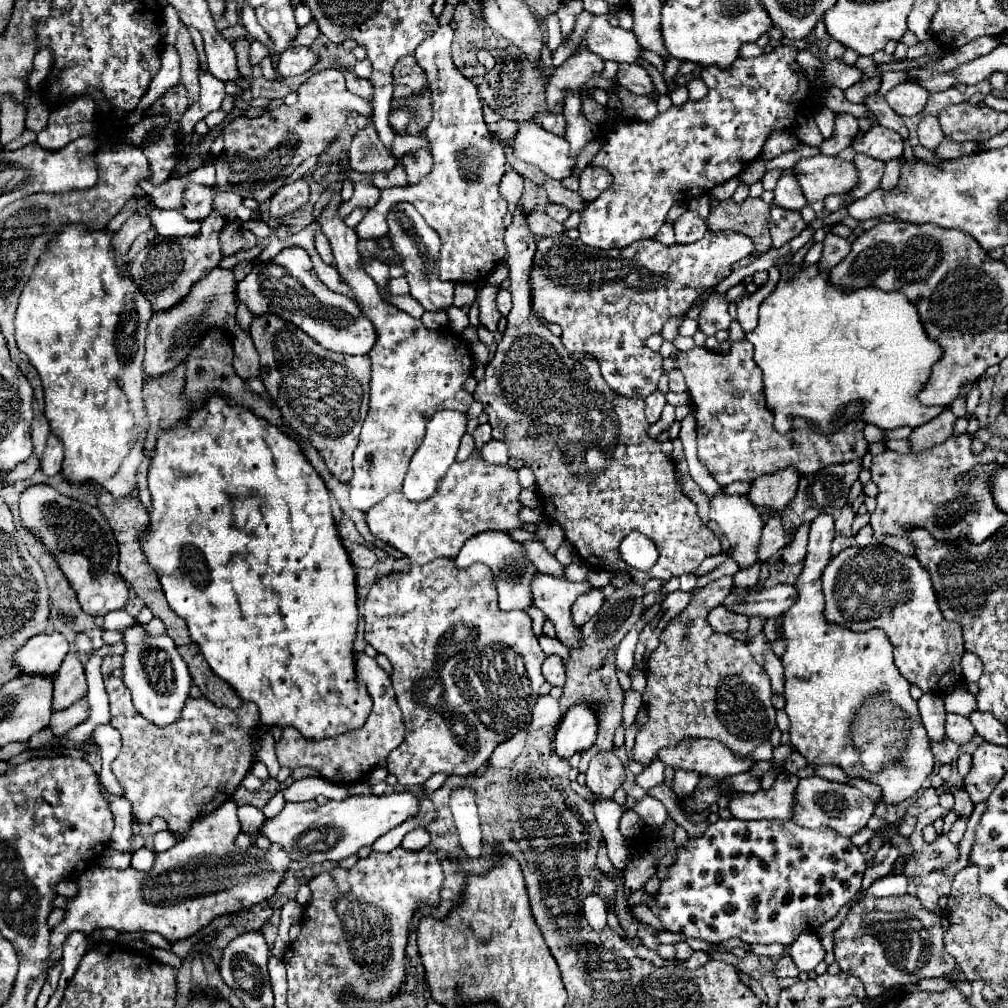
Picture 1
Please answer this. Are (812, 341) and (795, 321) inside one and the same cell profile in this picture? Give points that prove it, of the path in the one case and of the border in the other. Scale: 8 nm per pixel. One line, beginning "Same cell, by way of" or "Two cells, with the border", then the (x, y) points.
Same cell, by way of (805, 333)

